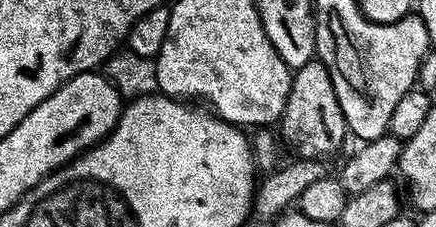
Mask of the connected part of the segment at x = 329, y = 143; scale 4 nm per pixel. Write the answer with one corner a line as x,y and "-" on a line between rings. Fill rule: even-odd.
314,58
294,71
291,92
288,93
287,108
279,123
279,134
293,148
297,158
325,160
337,151
347,138
345,117
339,106
337,90
331,83
330,70

